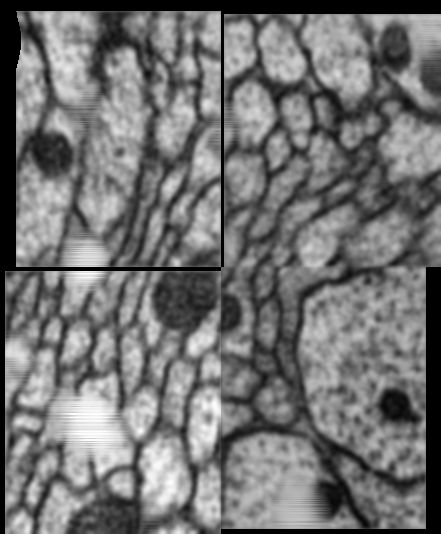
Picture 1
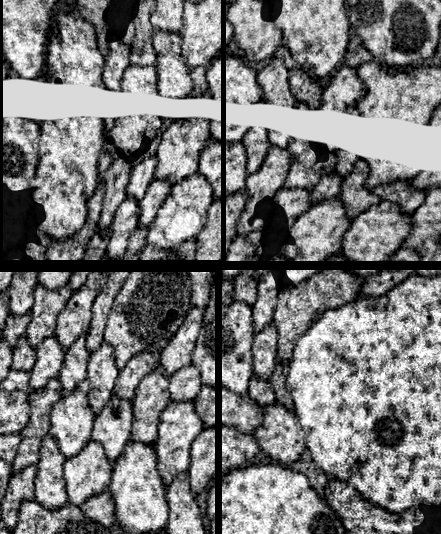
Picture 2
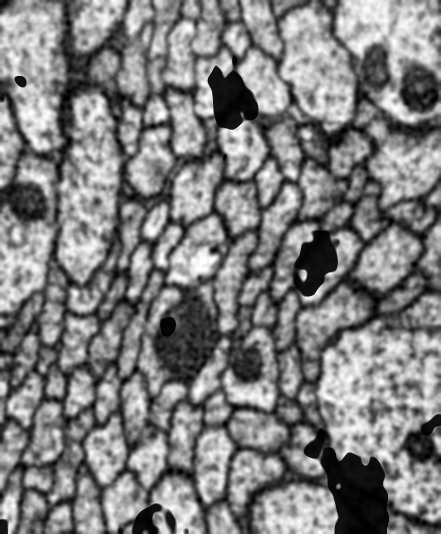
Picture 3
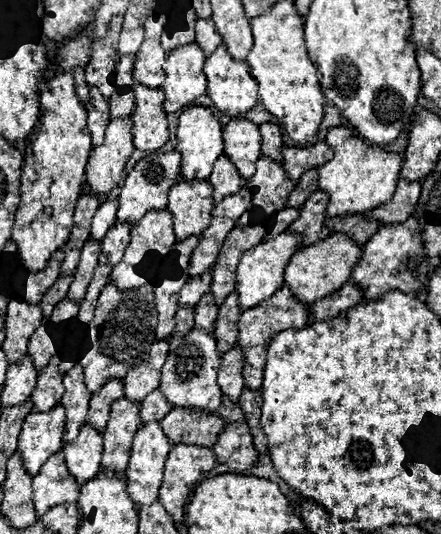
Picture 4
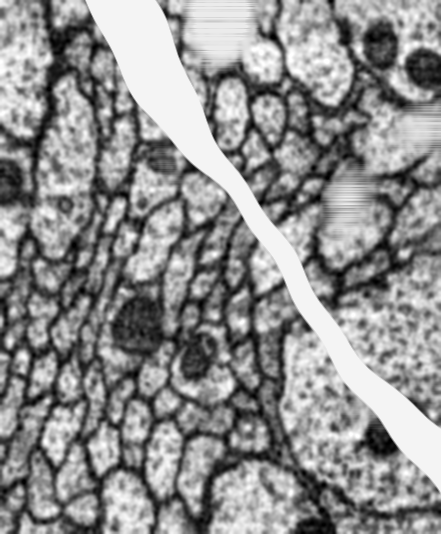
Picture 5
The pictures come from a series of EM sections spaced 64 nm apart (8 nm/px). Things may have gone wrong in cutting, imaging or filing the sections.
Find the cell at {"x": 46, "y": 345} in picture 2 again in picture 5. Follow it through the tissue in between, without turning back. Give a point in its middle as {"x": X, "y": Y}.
{"x": 45, "y": 374}

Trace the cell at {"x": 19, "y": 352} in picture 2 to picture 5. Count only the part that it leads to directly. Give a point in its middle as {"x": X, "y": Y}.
{"x": 23, "y": 357}

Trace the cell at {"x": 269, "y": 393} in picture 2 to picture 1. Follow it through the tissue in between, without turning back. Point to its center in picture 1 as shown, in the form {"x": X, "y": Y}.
{"x": 263, "y": 362}

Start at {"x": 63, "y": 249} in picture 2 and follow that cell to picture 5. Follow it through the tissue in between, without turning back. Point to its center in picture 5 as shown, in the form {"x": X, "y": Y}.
{"x": 49, "y": 277}

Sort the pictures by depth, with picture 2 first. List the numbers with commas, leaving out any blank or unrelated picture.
2, 3, 1, 4, 5

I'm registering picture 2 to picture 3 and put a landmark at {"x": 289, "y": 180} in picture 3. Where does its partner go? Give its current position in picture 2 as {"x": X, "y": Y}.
{"x": 275, "y": 149}

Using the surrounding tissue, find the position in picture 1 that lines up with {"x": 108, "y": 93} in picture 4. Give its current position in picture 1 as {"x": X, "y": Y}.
{"x": 172, "y": 65}

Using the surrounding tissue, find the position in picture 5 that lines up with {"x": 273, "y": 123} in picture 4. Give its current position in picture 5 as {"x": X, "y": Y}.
{"x": 300, "y": 91}

